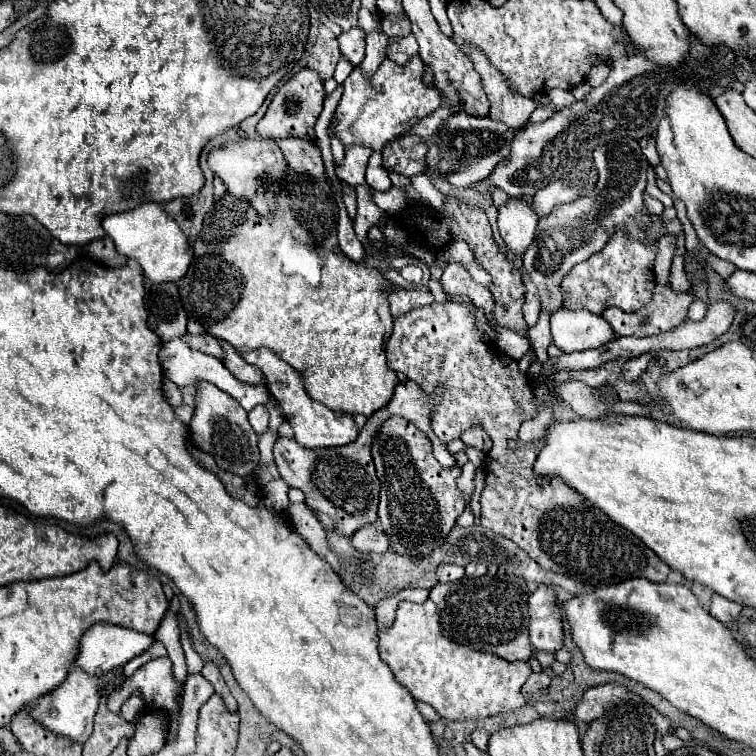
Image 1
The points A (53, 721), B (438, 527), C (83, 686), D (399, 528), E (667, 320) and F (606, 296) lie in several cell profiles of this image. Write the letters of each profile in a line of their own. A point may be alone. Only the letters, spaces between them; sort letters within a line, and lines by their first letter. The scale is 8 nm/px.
A C
B D
E
F

